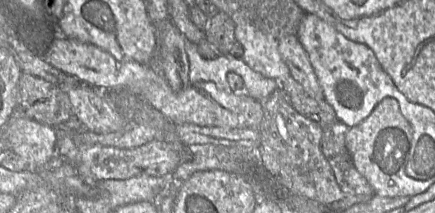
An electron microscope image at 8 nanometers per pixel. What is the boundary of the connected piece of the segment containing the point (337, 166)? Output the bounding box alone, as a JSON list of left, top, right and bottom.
[321,120,374,196]

